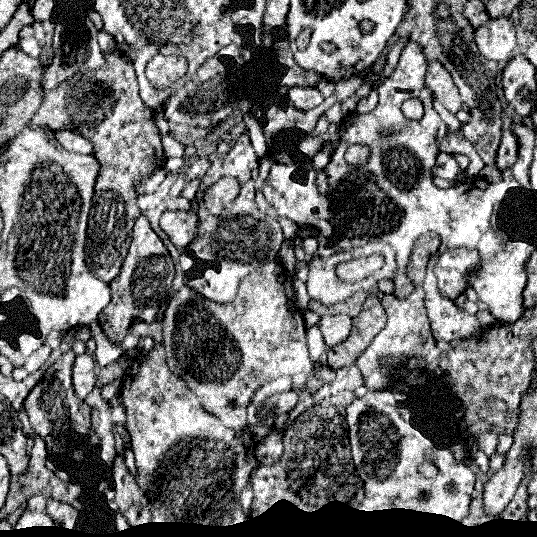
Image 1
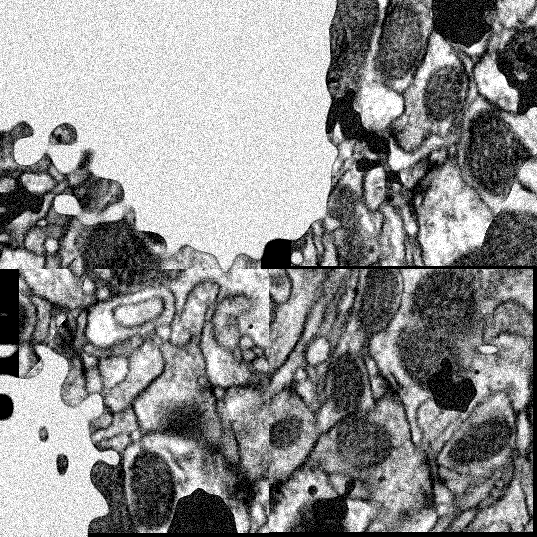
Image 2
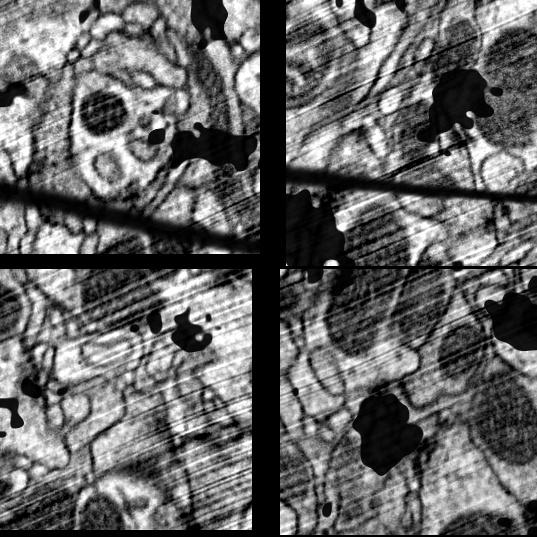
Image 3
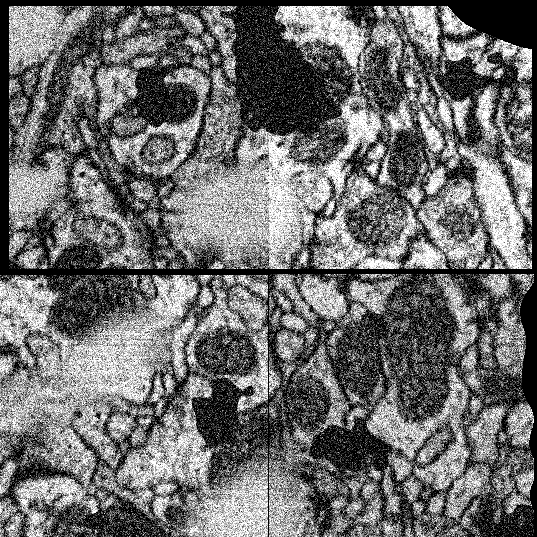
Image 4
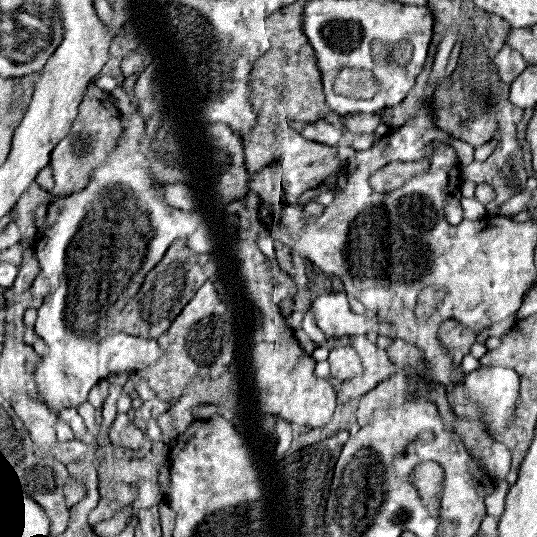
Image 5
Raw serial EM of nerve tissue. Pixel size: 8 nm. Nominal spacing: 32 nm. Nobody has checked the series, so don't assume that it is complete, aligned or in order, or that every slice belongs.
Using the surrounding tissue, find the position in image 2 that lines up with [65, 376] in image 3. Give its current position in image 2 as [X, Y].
[100, 338]

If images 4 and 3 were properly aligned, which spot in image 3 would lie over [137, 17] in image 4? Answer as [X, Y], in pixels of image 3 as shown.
[156, 33]

